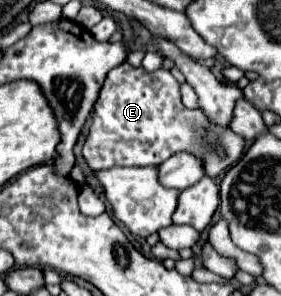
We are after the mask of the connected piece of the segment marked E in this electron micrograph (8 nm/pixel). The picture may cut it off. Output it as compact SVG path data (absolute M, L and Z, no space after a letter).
M128 62L116 66L108 74L94 106L94 122L90 126L90 132L82 150L88 166L94 172L102 168L114 168L114 166L158 166L164 160L168 160L174 152L182 152L182 150L200 156L204 160L206 174L214 178L242 156L244 140L232 130L228 132L228 130L210 126L200 110L188 110L180 102L180 84L174 80L174 76L168 70L156 70L148 74L144 72L144 68L132 68Z

